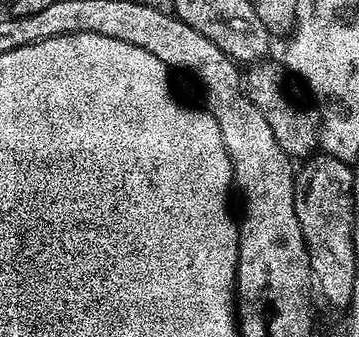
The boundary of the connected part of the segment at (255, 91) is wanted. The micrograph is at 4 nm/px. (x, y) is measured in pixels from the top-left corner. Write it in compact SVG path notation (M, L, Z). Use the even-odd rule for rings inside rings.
M268 58L246 69L245 91L263 115L263 120L269 122L269 130L273 130L273 138L277 138L277 146L281 146L281 150L285 150L292 161L303 162L316 155L319 126L313 112L299 105L292 73L282 63L274 64L273 60Z

